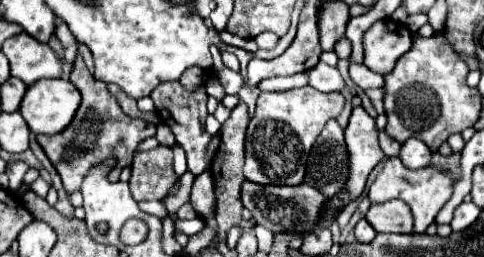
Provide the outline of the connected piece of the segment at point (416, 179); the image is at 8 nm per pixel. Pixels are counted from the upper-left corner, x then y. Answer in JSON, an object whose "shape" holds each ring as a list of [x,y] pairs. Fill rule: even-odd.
{"shape":[[[387,158],[381,172],[377,174],[375,182],[369,188],[369,198],[371,198],[371,204],[387,202],[391,198],[399,198],[399,200],[407,202],[411,212],[413,212],[413,218],[415,218],[413,232],[423,234],[427,230],[427,226],[431,222],[435,222],[435,216],[441,210],[441,206],[449,200],[451,184],[453,184],[453,180],[449,178],[449,174],[439,170],[439,168],[427,166],[421,170],[409,170],[399,162],[399,158]]]}

